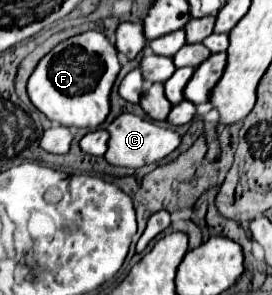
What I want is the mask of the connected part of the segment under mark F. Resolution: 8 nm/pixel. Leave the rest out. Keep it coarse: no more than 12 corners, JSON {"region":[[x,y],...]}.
{"region":[[101,31],[57,43],[27,81],[55,125],[97,129],[121,65]]}

